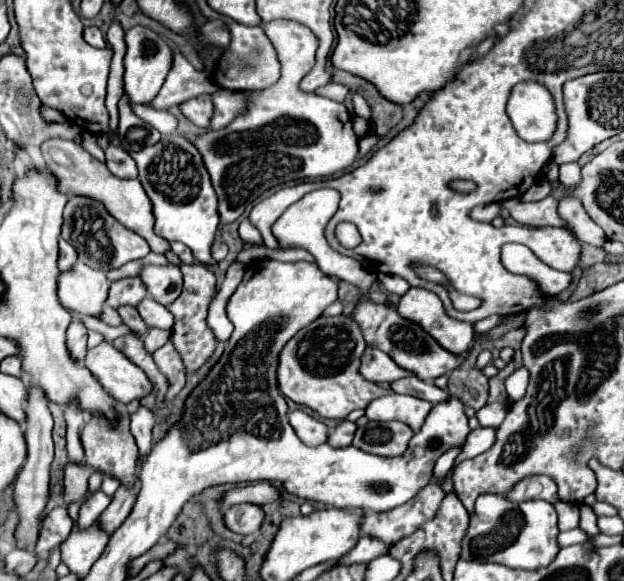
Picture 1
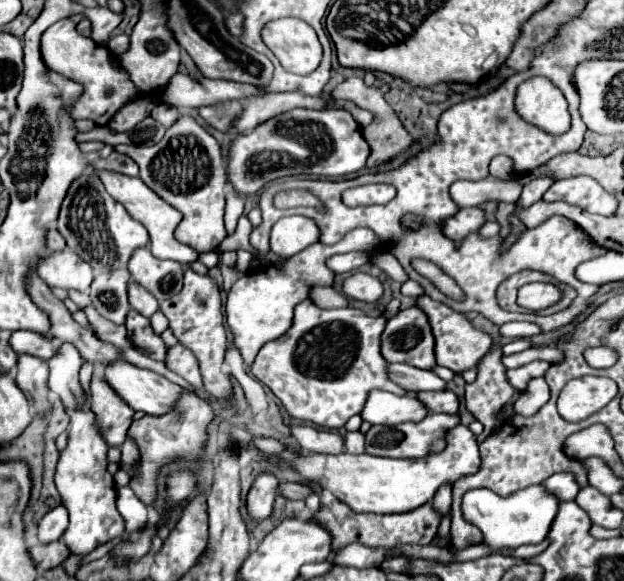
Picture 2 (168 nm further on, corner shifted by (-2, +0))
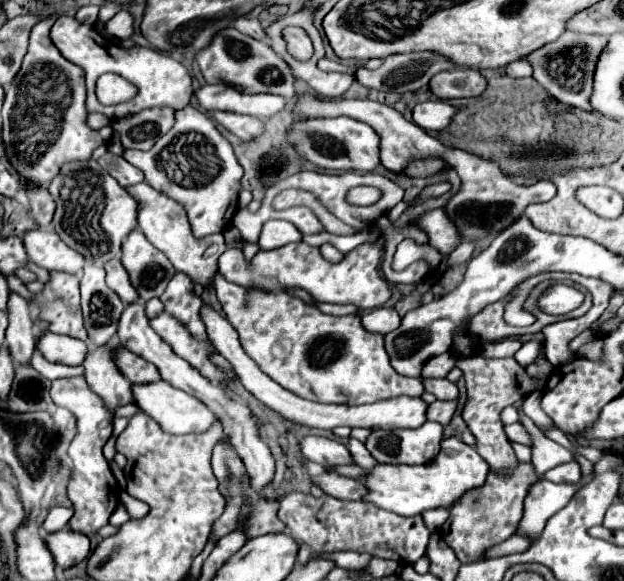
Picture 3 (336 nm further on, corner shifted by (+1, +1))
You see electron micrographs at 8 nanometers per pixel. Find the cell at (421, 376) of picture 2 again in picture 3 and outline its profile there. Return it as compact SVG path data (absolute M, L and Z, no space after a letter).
M421 377L421 383L423 383L425 391L433 393L437 399L457 399L457 393L459 393L457 385L451 383L449 379L431 379L431 377L423 379Z

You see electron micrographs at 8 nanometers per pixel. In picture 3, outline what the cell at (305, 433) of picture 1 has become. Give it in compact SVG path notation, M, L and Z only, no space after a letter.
M307 435L301 439L301 451L309 461L315 461L325 469L351 463L351 455L347 447L341 441L335 441L329 437Z

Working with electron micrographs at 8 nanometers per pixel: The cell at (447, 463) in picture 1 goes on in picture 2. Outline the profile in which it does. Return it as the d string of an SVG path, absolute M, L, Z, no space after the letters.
M442 486L442 488L436 492L434 500L432 500L434 510L436 510L442 518L448 516L448 512L450 512L450 502L452 502L452 488L450 488L450 486Z

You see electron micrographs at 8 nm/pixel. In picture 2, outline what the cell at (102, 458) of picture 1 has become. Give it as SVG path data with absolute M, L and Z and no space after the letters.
M94 374L90 382L90 408L96 414L102 436L108 446L122 446L132 424L134 410L108 386L102 374Z

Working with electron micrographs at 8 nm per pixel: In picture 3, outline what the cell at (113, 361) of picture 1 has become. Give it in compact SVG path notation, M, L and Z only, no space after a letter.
M155 381L155 383L137 383L133 385L133 399L135 405L147 413L149 417L153 417L161 429L165 429L165 433L173 433L173 435L185 435L185 433L201 433L205 431L215 415L211 409L207 409L207 405L203 405L199 399L191 397L185 391L175 389L173 385L167 385L165 381Z

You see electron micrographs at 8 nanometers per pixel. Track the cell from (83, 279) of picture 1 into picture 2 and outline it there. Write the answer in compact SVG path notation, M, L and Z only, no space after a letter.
M60 250L60 252L48 252L38 264L36 264L38 276L48 284L48 286L58 286L58 288L74 288L86 292L92 284L92 268L90 264L82 262L78 254L72 250Z

